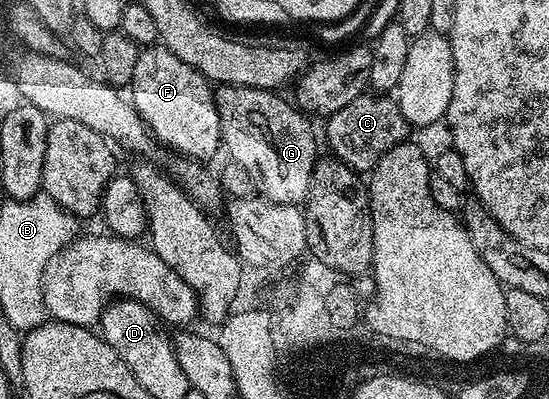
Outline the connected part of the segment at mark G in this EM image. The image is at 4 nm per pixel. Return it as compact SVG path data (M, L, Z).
M221 85L215 94L223 148L233 162L246 169L255 192L279 205L304 202L318 160L311 120L291 100L283 101L281 94L271 89Z

